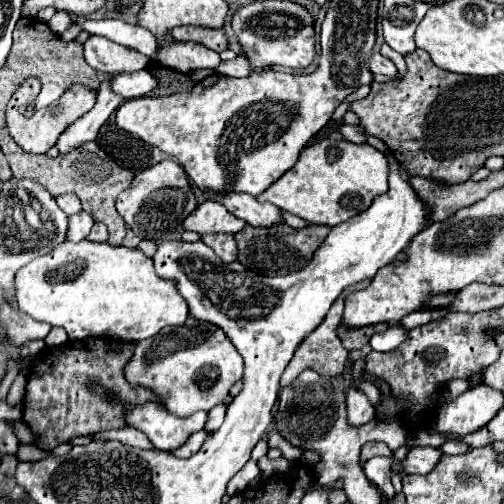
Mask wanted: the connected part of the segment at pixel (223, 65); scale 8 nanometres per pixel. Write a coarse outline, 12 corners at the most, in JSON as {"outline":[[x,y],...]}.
{"outline":[[244,56],[220,62],[224,76],[248,76],[252,70]]}

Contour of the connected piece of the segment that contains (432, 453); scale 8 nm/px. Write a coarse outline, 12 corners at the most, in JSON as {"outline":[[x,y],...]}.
{"outline":[[416,446],[400,462],[404,474],[428,474],[442,452]]}

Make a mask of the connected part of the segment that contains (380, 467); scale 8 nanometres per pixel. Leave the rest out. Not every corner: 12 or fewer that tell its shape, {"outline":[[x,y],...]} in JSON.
{"outline":[[370,458],[364,472],[390,500],[392,458]]}

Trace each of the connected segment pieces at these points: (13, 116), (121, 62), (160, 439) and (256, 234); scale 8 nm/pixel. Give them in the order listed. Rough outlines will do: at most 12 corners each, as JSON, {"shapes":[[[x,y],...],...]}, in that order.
{"shapes":[[[70,88],[54,104],[6,122],[24,152],[46,154],[62,132],[92,110],[96,92]],[[102,36],[84,42],[84,60],[98,72],[144,70],[150,58]],[[158,402],[124,406],[126,426],[158,450],[174,450],[202,430],[208,412],[176,418]],[[244,226],[238,262],[284,276],[304,268],[328,226]]]}

